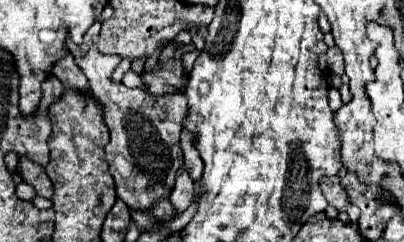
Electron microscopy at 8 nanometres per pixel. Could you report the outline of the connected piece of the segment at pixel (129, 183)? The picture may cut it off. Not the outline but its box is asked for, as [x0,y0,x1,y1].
[68,20,188,212]

